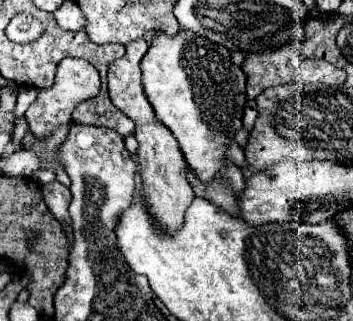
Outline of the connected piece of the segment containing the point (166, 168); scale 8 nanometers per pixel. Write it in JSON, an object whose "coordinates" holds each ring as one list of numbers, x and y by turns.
{"coordinates":[[139,38,129,44,125,44,127,52,123,58,115,60,109,70,109,98,111,102,135,122,135,138,139,142,137,146,137,168,143,180,141,194,147,206,147,212,155,220,161,232,169,234,171,230,179,230,183,224,183,214,193,202,195,194,191,194,191,186,187,186,187,180,183,178,183,170,187,168,185,158,177,146,175,136,155,118,153,108,145,96,145,90,141,86,141,70,139,62,145,56,145,50,149,48,147,40]]}

